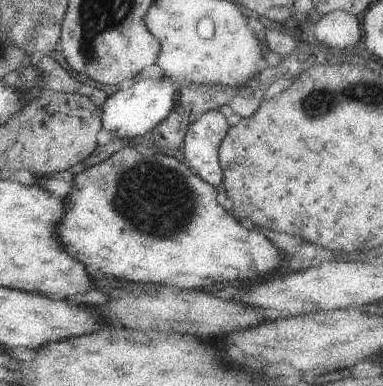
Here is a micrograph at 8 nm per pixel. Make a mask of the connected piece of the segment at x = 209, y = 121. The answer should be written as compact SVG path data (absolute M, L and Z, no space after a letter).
M212 109L192 122L182 139L184 164L213 187L224 180L217 154L229 128L224 116Z

